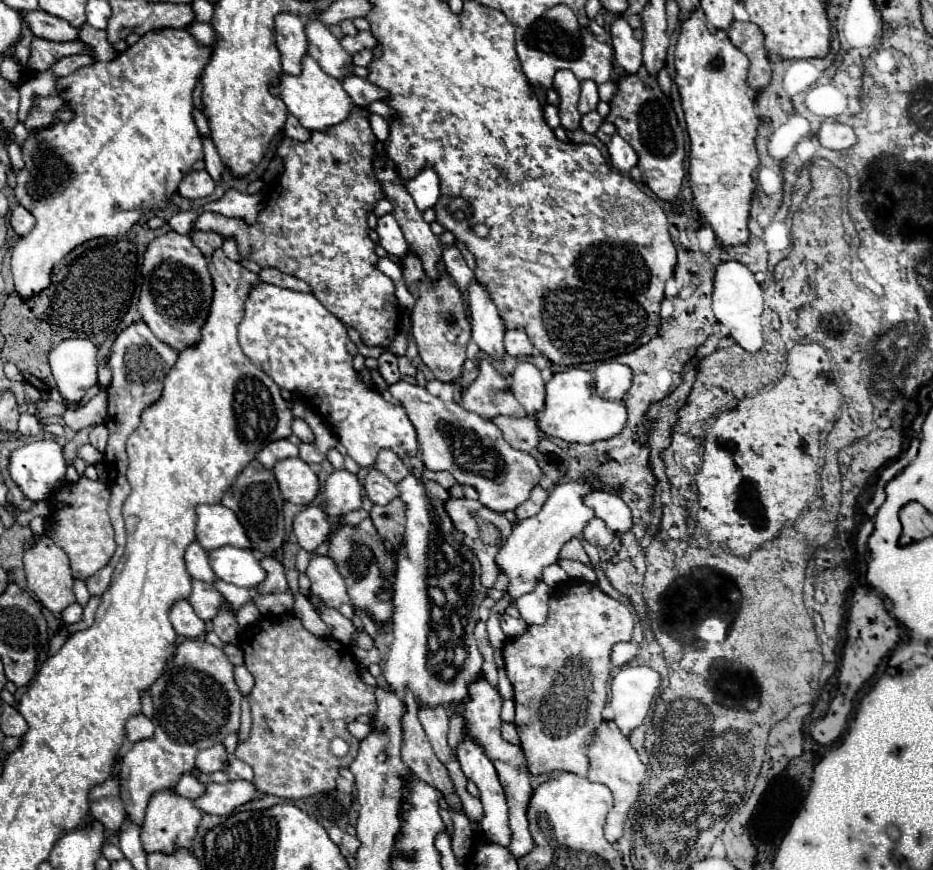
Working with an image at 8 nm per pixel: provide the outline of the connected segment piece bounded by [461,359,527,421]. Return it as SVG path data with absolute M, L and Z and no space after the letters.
M479 361L479 377L467 389L463 403L467 411L481 415L483 419L493 421L497 415L525 417L525 409L517 403L509 381L499 375L489 361Z

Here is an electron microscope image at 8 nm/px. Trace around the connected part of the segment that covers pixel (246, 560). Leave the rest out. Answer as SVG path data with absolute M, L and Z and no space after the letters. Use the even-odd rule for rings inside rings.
M219 547L209 551L209 561L219 579L237 587L255 589L267 577L265 569L259 565L259 559L251 549Z

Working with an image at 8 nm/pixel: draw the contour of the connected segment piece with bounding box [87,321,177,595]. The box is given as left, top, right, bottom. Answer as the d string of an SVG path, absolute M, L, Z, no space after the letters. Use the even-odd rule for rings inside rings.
M143 321L129 325L113 343L111 357L109 357L113 379L107 387L109 413L107 413L105 425L109 429L109 443L107 443L107 449L105 449L105 461L107 461L105 465L111 471L111 475L109 475L109 489L111 489L109 517L111 517L111 523L113 523L113 529L115 529L117 551L115 551L113 559L109 561L109 565L105 565L103 569L99 569L95 575L91 575L87 579L87 589L89 589L91 595L103 595L105 593L105 589L109 587L109 577L113 575L113 569L119 563L119 559L125 551L125 525L123 525L121 507L131 493L129 481L125 477L125 473L127 473L127 453L125 453L127 437L139 427L141 413L145 411L145 407L157 403L157 399L161 397L163 379L165 379L165 375L169 373L169 369L173 367L175 361L177 361L177 351L173 353L173 349L169 345L159 341Z

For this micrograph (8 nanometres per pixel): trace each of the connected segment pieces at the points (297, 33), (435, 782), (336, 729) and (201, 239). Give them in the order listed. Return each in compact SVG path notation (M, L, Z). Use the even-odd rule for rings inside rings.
M279 13L275 17L277 47L281 53L283 73L301 75L301 59L307 55L307 35L305 21L297 15Z
M407 691L405 695L405 709L407 713L403 715L403 747L401 747L403 763L413 771L413 775L439 789L443 793L443 799L449 803L451 811L463 811L461 799L455 795L449 773L445 765L435 757L431 743L417 719L417 707L411 691Z
M291 613L261 619L257 625L253 625L241 635L239 645L245 653L245 667L251 671L255 679L255 687L249 697L253 727L251 727L249 739L237 745L235 757L253 767L255 771L253 783L257 791L263 795L303 799L315 793L333 791L335 779L339 775L339 767L349 767L359 747L359 741L347 731L347 725L363 713L377 711L375 687L365 685L361 681L353 653L345 653L347 647L343 643L335 639L319 639L311 635L301 625L301 621L295 619ZM333 737L341 737L347 741L349 753L345 757L331 755L329 743Z
M193 231L191 235L193 243L201 249L201 253L209 259L213 255L215 249L219 249L223 245L223 237L221 235L215 235L215 233L203 233L203 231Z

